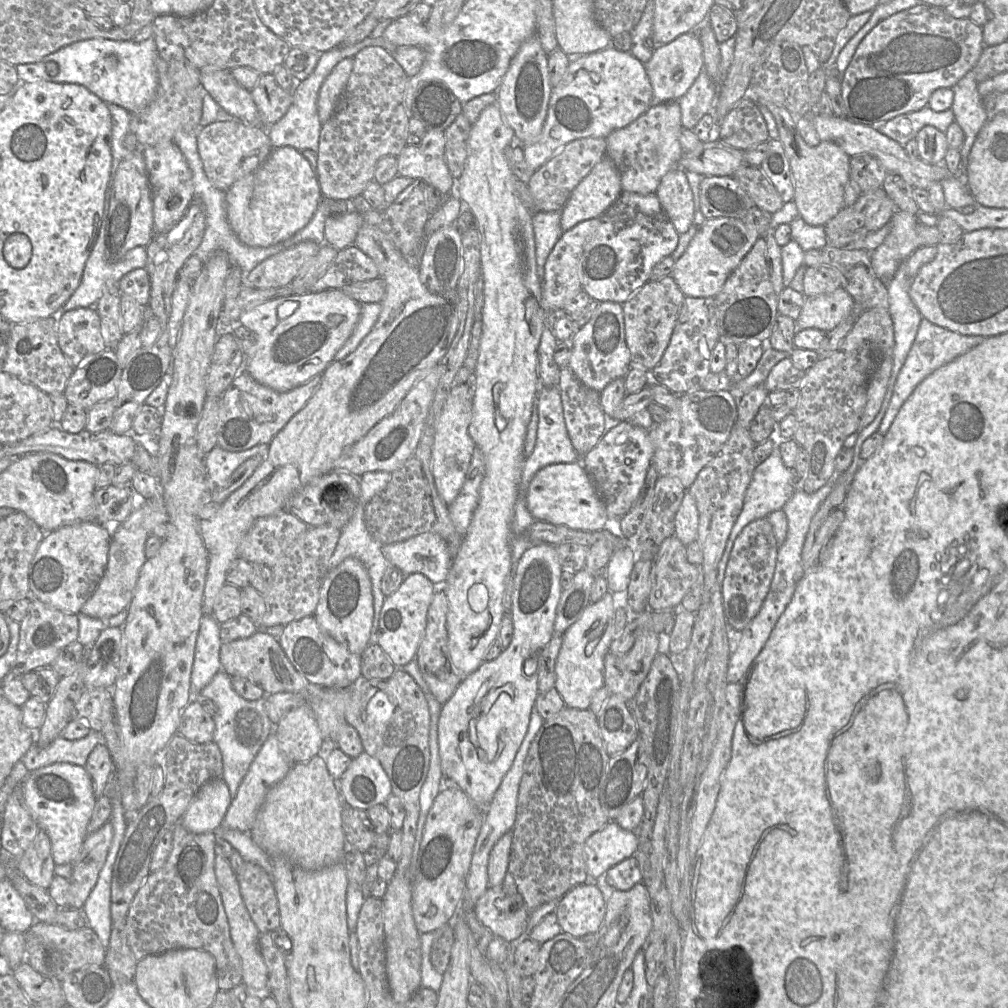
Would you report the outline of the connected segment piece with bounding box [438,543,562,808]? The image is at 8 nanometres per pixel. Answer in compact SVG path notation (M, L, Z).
M537 543L533 546L531 546L530 548L528 548L523 555L521 556L519 562L517 563L517 567L516 567L516 571L515 571L515 578L514 578L514 591L513 591L513 595L512 595L512 611L511 611L511 616L512 616L512 621L513 621L513 637L512 640L509 644L509 646L507 648L505 648L501 654L494 660L491 661L484 661L482 662L482 664L471 674L469 674L468 676L466 676L461 683L459 684L459 686L457 687L456 691L454 692L454 694L452 695L452 697L442 706L441 709L441 713L439 716L439 722L438 722L438 742L439 742L439 754L440 754L440 763L441 763L441 769L443 772L443 777L448 778L450 780L452 780L453 782L455 782L457 784L457 786L462 789L471 799L471 801L476 804L479 808L487 808L489 806L489 804L492 802L493 797L498 789L498 787L500 786L503 778L505 777L506 773L509 771L509 769L511 768L515 756L521 746L521 743L527 733L528 730L528 726L529 726L529 722L530 722L530 716L531 716L531 712L532 712L532 708L535 705L535 701L537 698L537 695L539 693L539 689L538 689L538 673L537 671L531 675L525 675L524 674L524 665L525 665L525 661L527 659L529 659L532 656L538 656L538 661L539 661L539 656L542 652L542 649L549 643L549 641L551 640L551 638L554 635L554 621L555 621L555 616L556 616L556 608L561 596L561 592L562 592L562 587L560 584L560 577L561 577L561 573L562 573L562 567L558 562L558 558L557 558L557 552L556 552L556 545L552 545L552 544L548 544L548 543Z

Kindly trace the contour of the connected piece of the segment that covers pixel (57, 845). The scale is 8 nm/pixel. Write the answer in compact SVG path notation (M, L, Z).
M55 763L29 772L21 785L33 819L50 839L55 865L72 864L79 856L88 835L87 826L97 801L91 777L85 767Z

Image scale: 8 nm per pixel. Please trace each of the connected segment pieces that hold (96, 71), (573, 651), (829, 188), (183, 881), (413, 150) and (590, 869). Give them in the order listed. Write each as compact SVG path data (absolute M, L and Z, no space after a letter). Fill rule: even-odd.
M153 36L140 43L132 40L116 41L93 38L67 45L36 63L20 64L15 67L21 83L50 81L79 84L86 87L105 103L123 107L132 114L145 109L155 98L158 86L156 69L158 56ZM50 61L56 62L59 66L59 72L55 76L50 76L46 71L46 63Z
M607 592L601 600L590 603L582 616L562 634L562 646L555 664L555 688L569 708L588 709L595 693L604 686L604 658L613 640L615 615L614 592Z
M758 99L772 113L785 154L789 160L794 198L800 217L809 225L824 226L844 208L845 188L849 181L850 156L837 144L820 141L815 147L809 146L801 137L796 126L796 116L786 108L765 99Z
M179 822L174 826L174 835L173 835L173 848L172 851L164 864L164 866L156 872L151 872L145 882L142 884L138 892L136 893L128 914L126 917L126 934L128 945L137 961L148 955L161 954L170 950L175 949L199 949L204 950L210 953L216 963L216 976L219 990L229 991L238 984L242 983L242 967L241 960L237 954L233 942L230 937L230 928L228 924L227 915L225 913L221 893L218 887L218 882L215 874L215 842L216 842L216 832L206 832L202 834L195 834L188 831L182 824Z
M426 131L419 143L406 145L397 156L398 175L430 184L445 196L453 194L453 178L445 161L445 148L445 131Z
M609 821L585 842L584 854L589 880L601 881L607 870L634 856L637 849L636 832L624 830L616 821Z

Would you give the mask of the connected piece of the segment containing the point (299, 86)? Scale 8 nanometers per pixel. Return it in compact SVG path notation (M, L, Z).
M368 36L363 41L352 46L337 46L327 52L320 54L319 61L311 75L303 81L297 82L295 84L295 89L293 90L293 102L289 110L279 121L266 128L273 148L290 146L299 151L309 149L315 154L318 153L319 138L322 129L317 110L319 90L324 80L328 77L328 75L340 61L345 58L354 58L358 52L369 46L382 47L391 54L397 48L394 44L387 41L383 37L371 38Z

